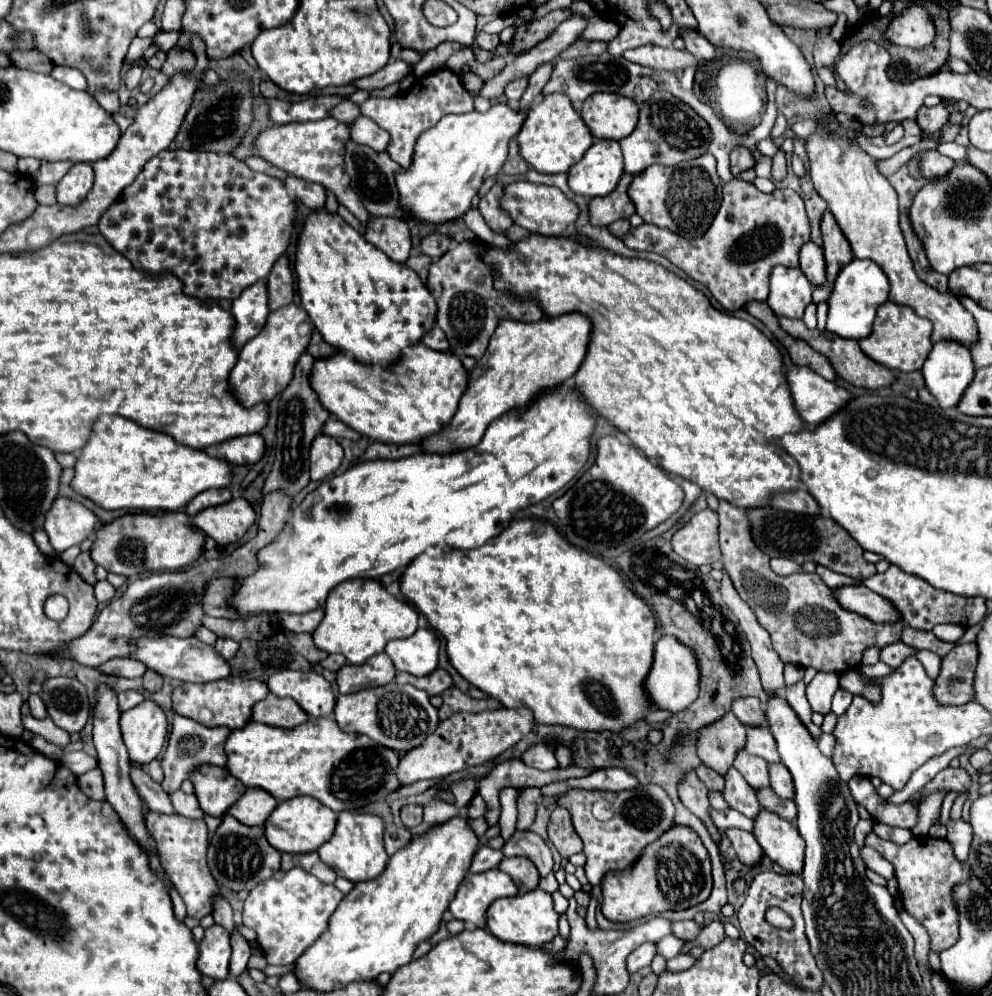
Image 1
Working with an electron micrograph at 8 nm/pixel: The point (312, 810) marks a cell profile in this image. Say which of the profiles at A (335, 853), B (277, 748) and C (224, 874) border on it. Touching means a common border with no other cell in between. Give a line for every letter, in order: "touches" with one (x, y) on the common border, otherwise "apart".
A: touches (332, 834)
B: touches (314, 798)
C: touches (269, 842)

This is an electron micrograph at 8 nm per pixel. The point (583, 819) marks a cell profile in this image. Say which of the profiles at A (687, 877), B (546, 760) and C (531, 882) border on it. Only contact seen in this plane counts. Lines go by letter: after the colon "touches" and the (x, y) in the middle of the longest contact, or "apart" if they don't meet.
A: touches (637, 858)
B: apart
C: apart

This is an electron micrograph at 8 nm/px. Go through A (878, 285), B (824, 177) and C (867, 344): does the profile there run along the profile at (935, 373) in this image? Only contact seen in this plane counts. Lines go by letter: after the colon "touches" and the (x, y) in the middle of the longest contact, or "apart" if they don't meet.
A: apart
B: touches (953, 341)
C: touches (926, 358)

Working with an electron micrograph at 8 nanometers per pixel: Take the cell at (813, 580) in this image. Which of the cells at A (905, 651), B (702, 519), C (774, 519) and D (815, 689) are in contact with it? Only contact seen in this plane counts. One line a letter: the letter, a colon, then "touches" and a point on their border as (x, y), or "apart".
A: touches (890, 644)
B: touches (718, 536)
C: touches (753, 538)
D: touches (828, 671)

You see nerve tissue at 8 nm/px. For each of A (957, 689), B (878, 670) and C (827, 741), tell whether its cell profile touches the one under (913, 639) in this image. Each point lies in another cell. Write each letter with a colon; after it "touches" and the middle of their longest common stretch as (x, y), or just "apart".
A: touches (948, 651)
B: apart
C: apart

